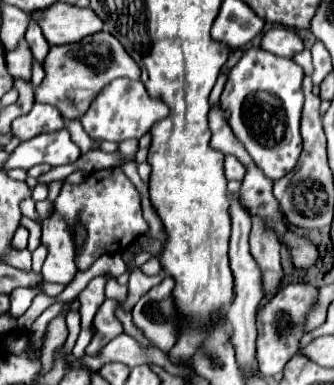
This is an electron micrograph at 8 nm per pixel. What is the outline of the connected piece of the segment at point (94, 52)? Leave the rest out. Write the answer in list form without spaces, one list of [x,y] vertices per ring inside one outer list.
[[[98,31],[96,35],[88,35],[82,39],[82,43],[70,43],[70,45],[56,45],[50,47],[50,53],[44,61],[46,77],[40,87],[34,91],[34,101],[54,105],[64,119],[80,119],[92,99],[98,95],[98,91],[108,85],[116,77],[128,77],[128,79],[140,79],[140,67],[136,61],[120,47],[120,41],[114,35],[108,35],[108,31]]]

